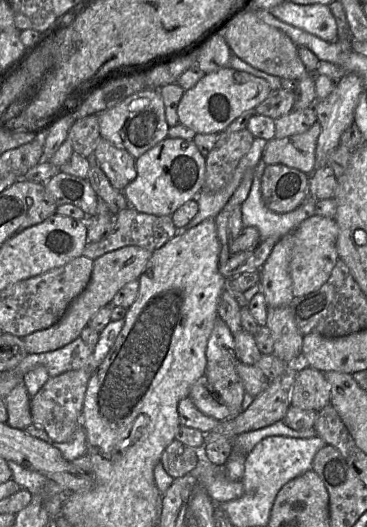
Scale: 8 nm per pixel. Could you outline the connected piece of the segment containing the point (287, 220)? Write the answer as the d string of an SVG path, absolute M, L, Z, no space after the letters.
M259 161L253 169L253 180L249 195L240 205L243 227L255 227L261 238L273 237L278 240L294 232L307 218L315 215L314 208L317 201L309 197L296 210L289 213L275 213L269 210L262 200L261 179L266 165Z

